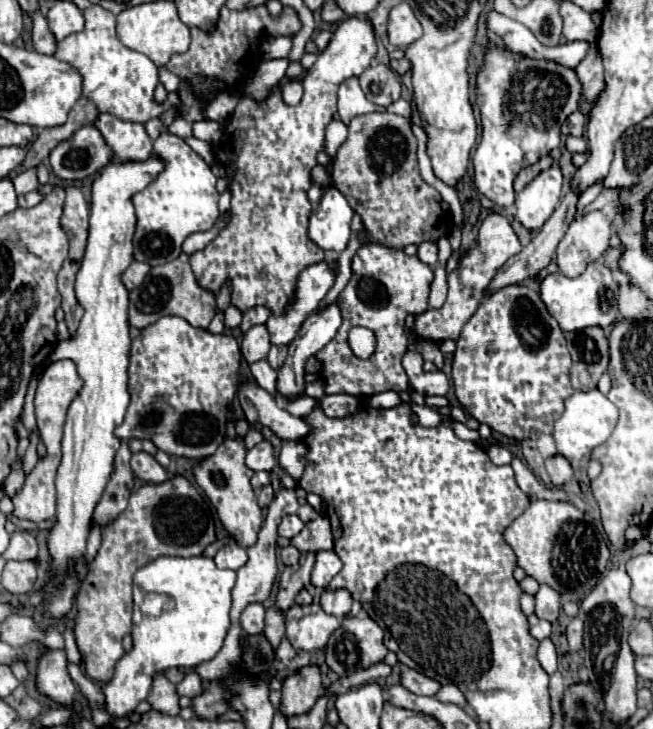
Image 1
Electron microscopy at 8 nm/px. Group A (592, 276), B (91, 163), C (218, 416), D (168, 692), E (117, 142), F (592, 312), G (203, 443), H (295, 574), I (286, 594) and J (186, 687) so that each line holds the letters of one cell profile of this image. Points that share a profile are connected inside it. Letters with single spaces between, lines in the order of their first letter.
A F
B
C G
D
E
H I
J

